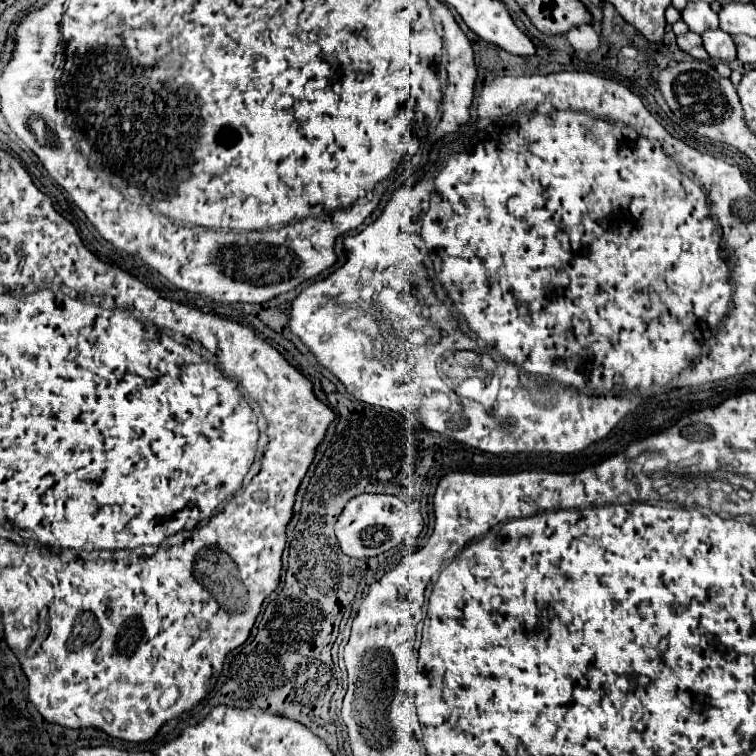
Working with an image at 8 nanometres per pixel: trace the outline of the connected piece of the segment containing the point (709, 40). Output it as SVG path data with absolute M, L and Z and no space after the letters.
M715 29L715 31L705 31L701 37L703 37L703 47L711 55L711 59L719 59L719 61L735 59L735 43L729 33Z

